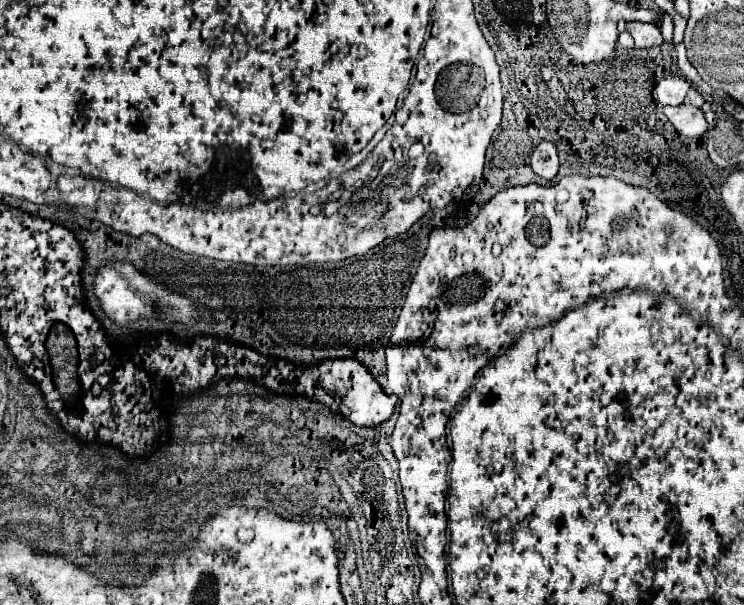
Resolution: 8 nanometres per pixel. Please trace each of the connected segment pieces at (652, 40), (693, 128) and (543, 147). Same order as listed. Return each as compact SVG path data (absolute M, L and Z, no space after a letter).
M628 22L626 30L632 34L636 48L652 48L662 44L662 34L652 22Z
M664 106L664 114L672 122L672 126L684 136L702 136L708 128L704 112L696 106Z
M548 140L540 142L530 158L532 158L532 170L544 180L552 180L558 174L558 152L552 142Z

